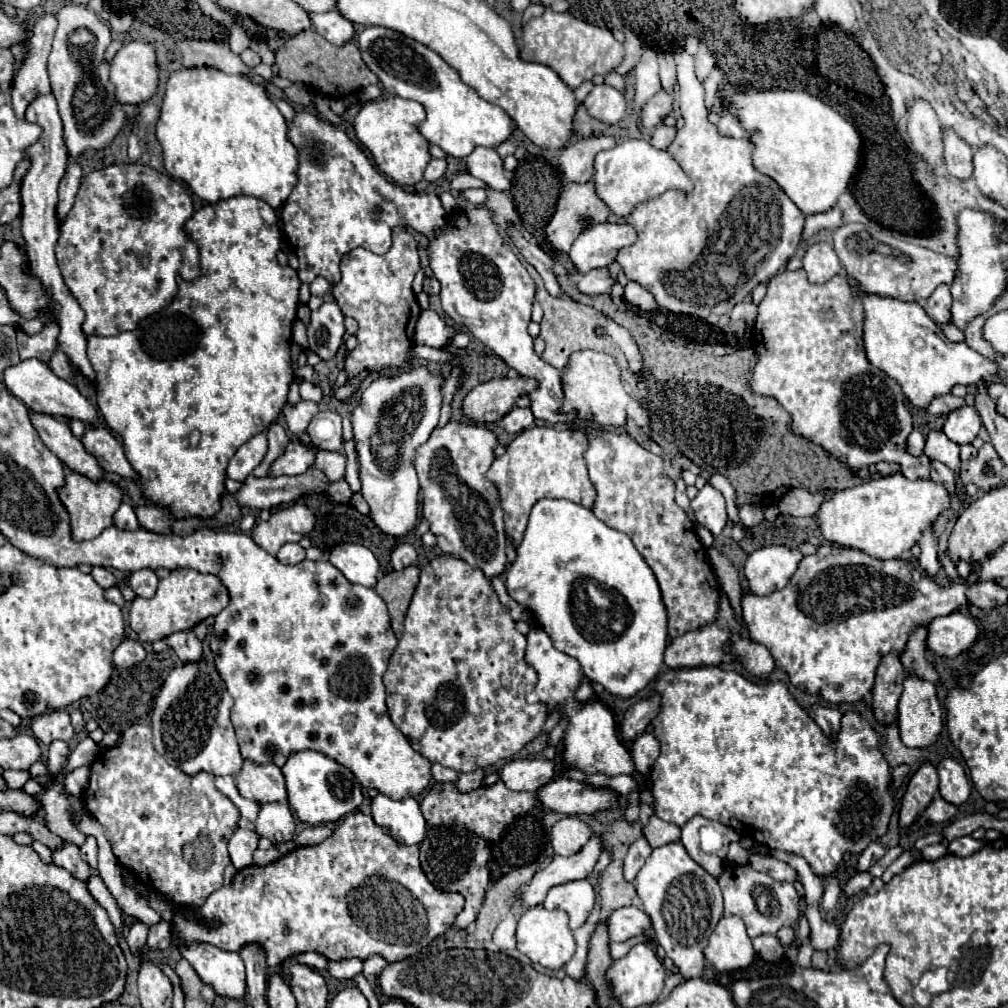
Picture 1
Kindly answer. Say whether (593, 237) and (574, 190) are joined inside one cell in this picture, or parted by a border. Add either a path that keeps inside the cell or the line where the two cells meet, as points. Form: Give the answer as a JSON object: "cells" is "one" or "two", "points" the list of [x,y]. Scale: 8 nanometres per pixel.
{"cells":"two","points":[[568,253],[573,242],[584,229],[595,224],[602,224],[613,218]]}

